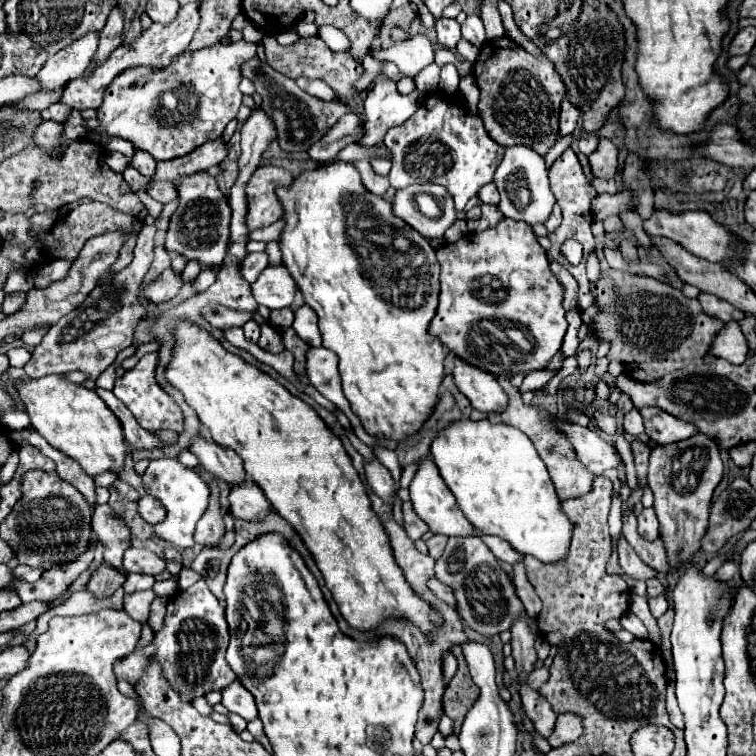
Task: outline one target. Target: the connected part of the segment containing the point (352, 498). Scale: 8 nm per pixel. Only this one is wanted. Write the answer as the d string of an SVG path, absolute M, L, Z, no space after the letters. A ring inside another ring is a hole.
M183 319L173 327L173 337L175 345L171 351L171 363L165 369L165 379L171 387L183 393L187 405L197 413L201 425L209 429L211 437L219 445L233 449L243 459L247 475L263 489L261 491L253 481L231 485L231 513L239 519L251 521L261 519L273 505L275 511L279 511L281 517L285 517L303 537L319 571L323 573L327 589L333 593L341 615L351 627L365 631L375 627L383 617L389 617L389 613L395 613L397 617L409 617L415 625L429 633L433 625L441 621L441 617L433 609L429 609L429 605L421 601L405 581L399 565L393 559L387 533L371 509L371 501L351 463L351 457L345 453L339 437L323 423L317 411L305 401L291 395L271 375L253 367L239 355L229 353L207 329Z

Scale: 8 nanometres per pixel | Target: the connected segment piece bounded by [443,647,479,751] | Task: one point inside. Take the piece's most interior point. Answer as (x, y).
(462, 693)

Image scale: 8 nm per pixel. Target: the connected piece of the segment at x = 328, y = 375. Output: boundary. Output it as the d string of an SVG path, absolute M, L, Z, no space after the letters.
M311 347L307 353L307 379L329 401L333 401L347 417L353 415L349 401L341 391L341 377L337 371L337 355L325 347Z

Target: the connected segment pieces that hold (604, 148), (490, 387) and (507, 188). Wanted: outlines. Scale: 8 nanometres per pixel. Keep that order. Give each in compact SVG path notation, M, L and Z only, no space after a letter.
M601 139L599 147L589 155L589 163L595 177L615 179L619 173L619 149L609 139Z
M453 355L453 381L457 389L471 401L473 409L485 413L501 413L505 409L507 395L493 373L485 373L483 369L461 361L457 355Z
M515 145L515 147L507 147L505 149L505 157L501 161L501 165L495 171L495 185L501 193L501 203L499 209L505 217L511 219L523 219L531 225L537 223L545 223L553 211L555 205L555 195L551 193L549 187L549 177L547 177L547 167L541 155L533 153L533 149L523 147L523 145Z

